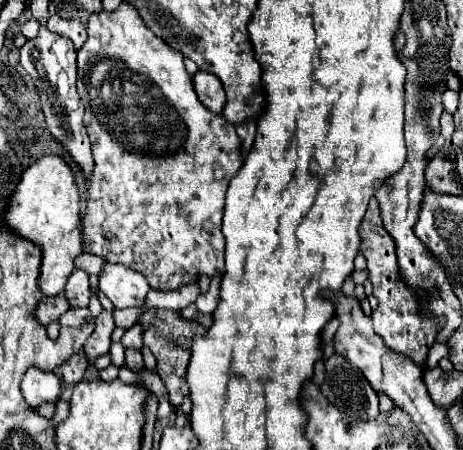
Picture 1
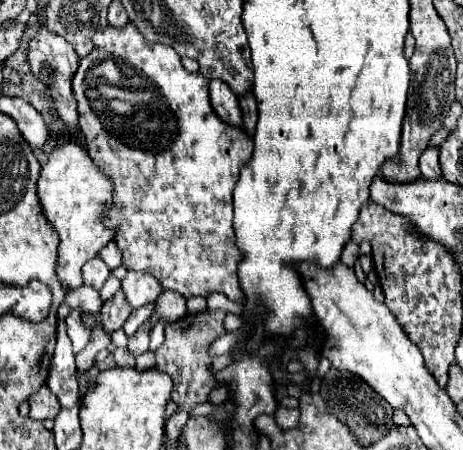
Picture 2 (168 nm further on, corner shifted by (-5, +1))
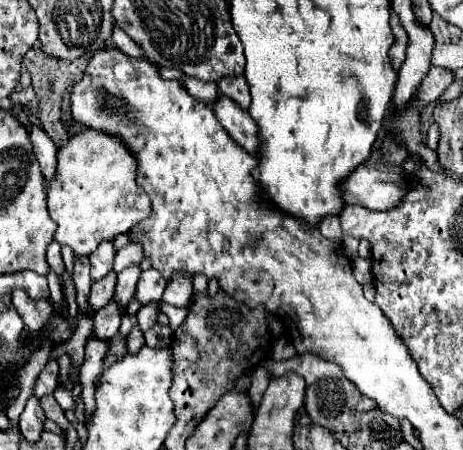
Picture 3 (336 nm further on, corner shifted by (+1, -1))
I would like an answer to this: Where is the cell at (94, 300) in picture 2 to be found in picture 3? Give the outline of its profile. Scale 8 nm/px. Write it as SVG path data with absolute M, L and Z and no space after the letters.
M109 272L105 278L93 282L93 286L91 286L91 294L89 294L89 306L91 306L93 310L103 308L103 306L113 298L115 280L117 280L117 276L115 276L113 272Z

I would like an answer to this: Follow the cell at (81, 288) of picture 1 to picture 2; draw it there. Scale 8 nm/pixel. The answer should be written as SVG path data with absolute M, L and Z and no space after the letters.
M95 256L93 260L89 260L83 266L83 280L87 286L93 286L93 288L101 288L105 284L105 280L109 278L109 274L111 274L111 270L99 256Z

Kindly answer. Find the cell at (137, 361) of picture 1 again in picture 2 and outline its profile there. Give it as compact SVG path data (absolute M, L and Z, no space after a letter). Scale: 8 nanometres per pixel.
M147 320L131 338L129 338L129 350L133 354L141 354L143 350L149 350L149 332L151 332L151 322Z

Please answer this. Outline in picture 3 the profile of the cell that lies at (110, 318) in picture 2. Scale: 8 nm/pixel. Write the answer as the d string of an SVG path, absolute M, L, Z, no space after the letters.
M137 264L125 268L121 274L117 274L117 286L115 286L115 302L119 304L119 310L125 310L129 306L129 300L135 294L135 284L139 278L141 270Z

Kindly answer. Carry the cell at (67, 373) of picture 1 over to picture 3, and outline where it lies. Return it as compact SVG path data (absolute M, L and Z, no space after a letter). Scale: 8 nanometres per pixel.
M111 300L107 306L103 306L101 310L97 310L93 314L93 330L91 330L91 336L93 338L101 338L101 340L113 338L117 334L117 330L119 330L121 318L123 318L123 314L119 314L117 306Z

